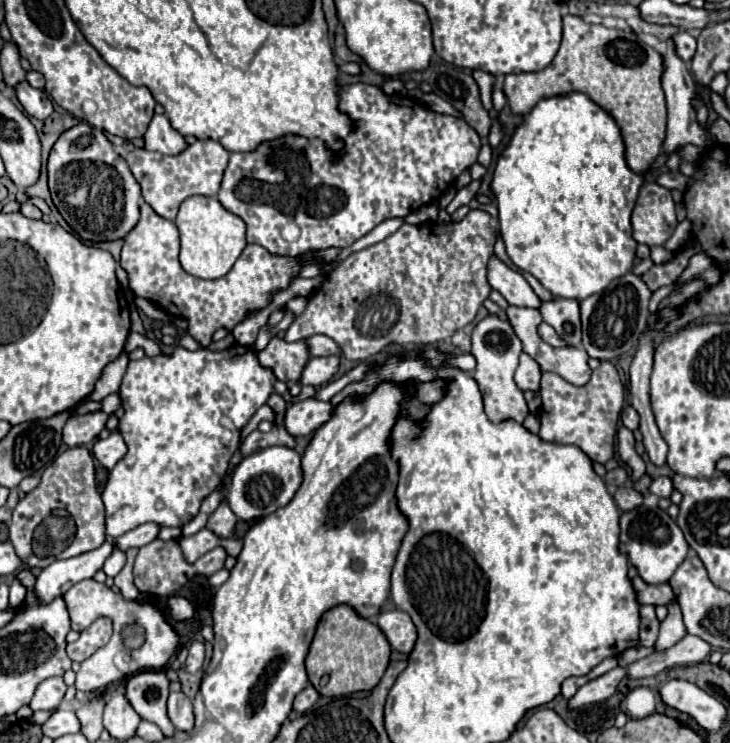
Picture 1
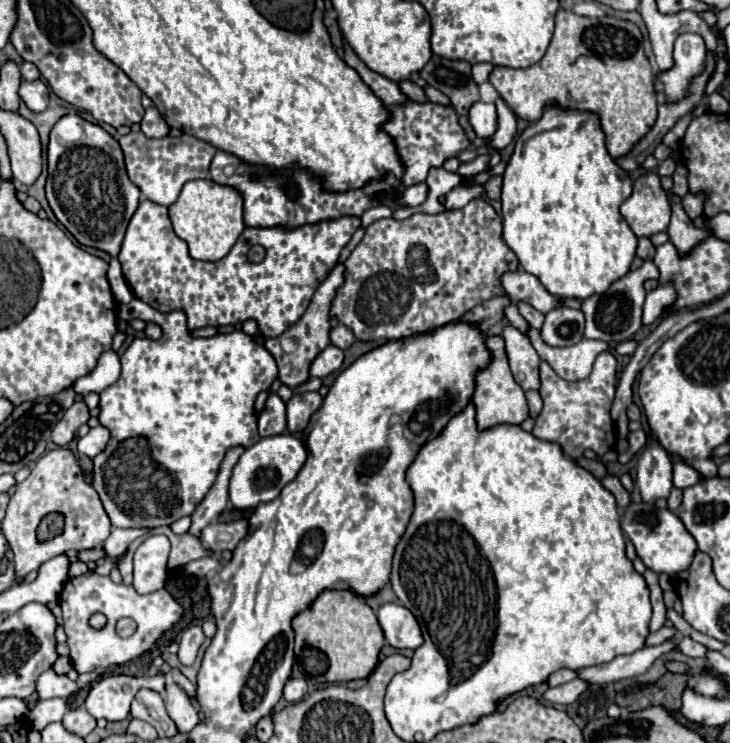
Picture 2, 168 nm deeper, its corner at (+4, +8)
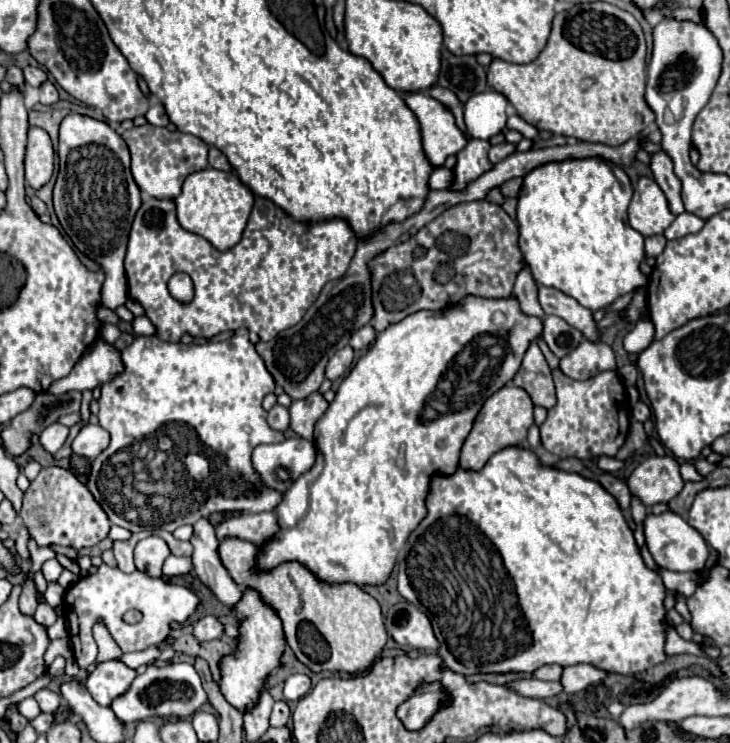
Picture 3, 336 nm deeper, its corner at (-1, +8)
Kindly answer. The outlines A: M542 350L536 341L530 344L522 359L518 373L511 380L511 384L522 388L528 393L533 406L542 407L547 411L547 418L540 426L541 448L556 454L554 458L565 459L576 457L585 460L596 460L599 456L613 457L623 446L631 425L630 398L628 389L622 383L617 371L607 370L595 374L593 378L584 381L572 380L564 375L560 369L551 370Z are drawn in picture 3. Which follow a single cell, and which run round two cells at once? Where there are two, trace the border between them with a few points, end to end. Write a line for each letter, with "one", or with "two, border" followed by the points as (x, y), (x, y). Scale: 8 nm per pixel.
A: two, border (553, 371), (552, 380), (556, 402), (546, 410)

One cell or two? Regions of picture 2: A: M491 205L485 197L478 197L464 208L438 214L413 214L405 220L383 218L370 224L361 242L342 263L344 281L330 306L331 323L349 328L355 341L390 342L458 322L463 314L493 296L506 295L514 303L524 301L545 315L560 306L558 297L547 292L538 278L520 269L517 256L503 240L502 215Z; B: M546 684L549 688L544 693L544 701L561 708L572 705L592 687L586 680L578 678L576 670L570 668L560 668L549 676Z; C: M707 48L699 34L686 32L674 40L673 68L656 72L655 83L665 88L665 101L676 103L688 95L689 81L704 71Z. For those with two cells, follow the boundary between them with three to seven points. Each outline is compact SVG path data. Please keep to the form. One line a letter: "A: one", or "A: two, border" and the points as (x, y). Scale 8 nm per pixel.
A: two, border (519, 269), (505, 271), (499, 277), (500, 286), (505, 294)
B: two, border (577, 677), (563, 683), (549, 687)
C: one

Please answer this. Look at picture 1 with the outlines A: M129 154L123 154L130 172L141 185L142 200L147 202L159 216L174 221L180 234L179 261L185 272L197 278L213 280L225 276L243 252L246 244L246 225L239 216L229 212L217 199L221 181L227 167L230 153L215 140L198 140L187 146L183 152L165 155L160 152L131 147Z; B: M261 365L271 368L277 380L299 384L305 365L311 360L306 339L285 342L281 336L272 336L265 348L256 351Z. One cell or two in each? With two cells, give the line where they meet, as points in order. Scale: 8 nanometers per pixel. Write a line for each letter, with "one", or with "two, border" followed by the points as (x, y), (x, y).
A: two, border (215, 197), (201, 194), (190, 195), (179, 205), (174, 221)
B: one

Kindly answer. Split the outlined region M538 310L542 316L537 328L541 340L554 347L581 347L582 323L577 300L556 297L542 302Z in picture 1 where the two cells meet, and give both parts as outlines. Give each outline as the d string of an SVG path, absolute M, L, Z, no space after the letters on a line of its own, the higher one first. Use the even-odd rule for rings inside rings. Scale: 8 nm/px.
M556 297L552 301L542 302L538 310L542 321L551 325L568 347L581 347L582 323L577 300Z
M541 321L538 324L537 332L541 340L545 341L545 343L550 344L551 346L568 347L568 345L561 340L561 337L555 333L554 328L551 327L551 325L546 324L544 321Z

